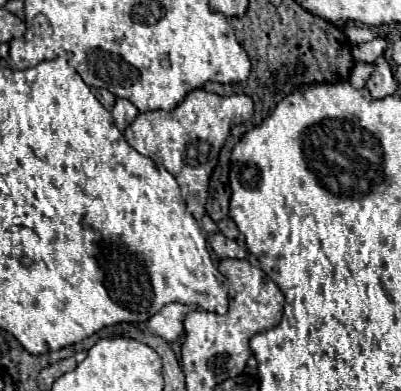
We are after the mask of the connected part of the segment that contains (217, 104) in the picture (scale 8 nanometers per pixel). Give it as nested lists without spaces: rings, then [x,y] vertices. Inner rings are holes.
[[[195,89],[175,111],[139,113],[137,119],[125,129],[125,139],[133,149],[145,157],[151,157],[155,163],[161,163],[177,179],[187,211],[201,221],[209,195],[209,177],[217,165],[219,151],[229,137],[233,117],[235,111],[227,97]]]

